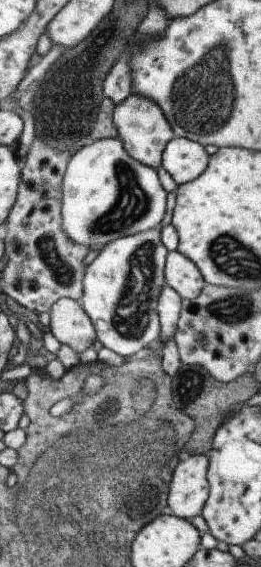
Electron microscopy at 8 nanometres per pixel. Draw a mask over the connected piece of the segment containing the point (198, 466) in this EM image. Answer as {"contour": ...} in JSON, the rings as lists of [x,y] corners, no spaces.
{"contour":[[[189,454],[179,461],[169,491],[169,507],[179,518],[199,515],[207,498],[208,461],[204,455]]]}

